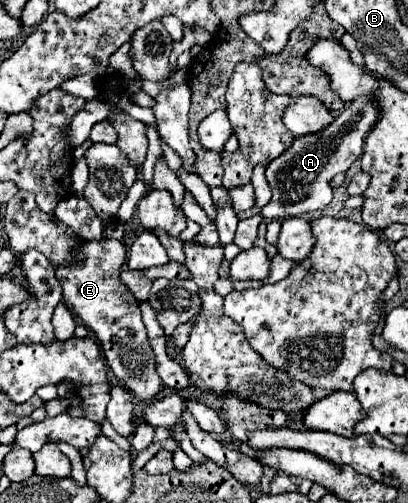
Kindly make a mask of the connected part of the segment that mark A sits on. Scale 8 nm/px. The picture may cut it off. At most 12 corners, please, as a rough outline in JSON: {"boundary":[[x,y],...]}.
{"boundary":[[363,97],[267,165],[265,219],[323,209],[361,157],[377,107]]}

